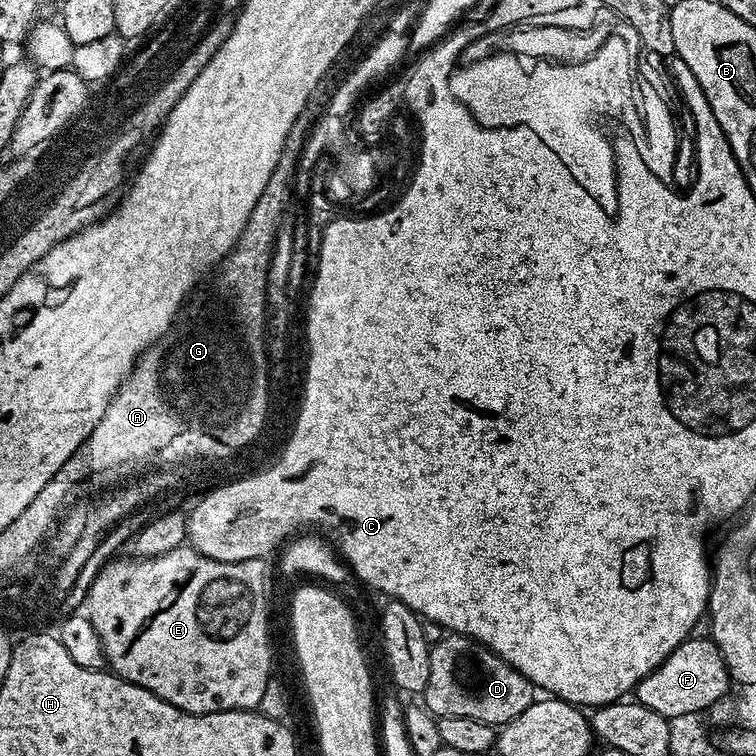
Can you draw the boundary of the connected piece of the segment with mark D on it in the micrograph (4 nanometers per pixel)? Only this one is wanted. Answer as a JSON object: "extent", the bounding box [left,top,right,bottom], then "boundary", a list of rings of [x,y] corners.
{"extent":[422,632,532,726],"boundary":[[[448,632],[430,648],[428,657],[430,678],[422,693],[422,704],[437,718],[474,718],[482,726],[503,726],[532,705],[532,683],[517,668],[507,664],[497,652],[492,652],[486,645],[468,636]]]}

